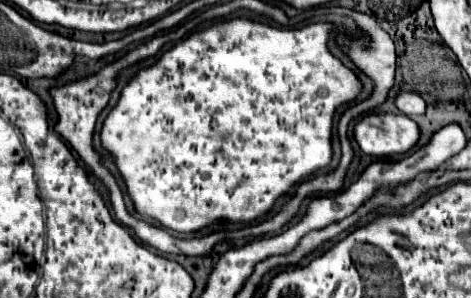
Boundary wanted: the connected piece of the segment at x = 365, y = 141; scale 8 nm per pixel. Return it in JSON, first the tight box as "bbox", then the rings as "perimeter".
{"bbox":[354,113,418,157],"perimeter":[[[368,113],[354,127],[360,151],[374,157],[402,155],[416,145],[418,125],[402,113]]]}

